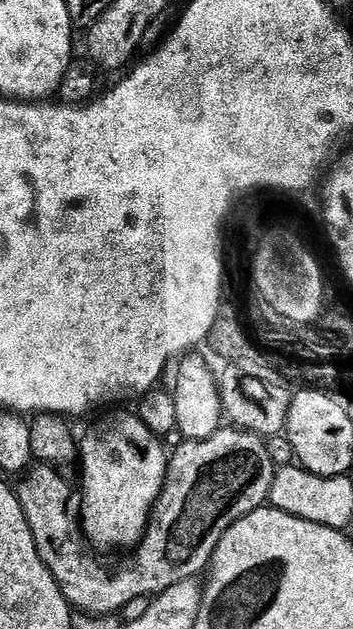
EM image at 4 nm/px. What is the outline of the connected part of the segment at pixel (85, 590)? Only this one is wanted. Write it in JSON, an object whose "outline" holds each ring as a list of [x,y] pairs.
{"outline":[[[37,463],[20,478],[21,506],[27,515],[39,559],[43,559],[47,571],[51,571],[55,583],[59,583],[63,595],[74,610],[82,609],[85,613],[117,613],[124,605],[138,600],[136,580],[129,567],[113,578],[101,569],[97,562],[98,554],[91,551],[81,527],[78,494],[74,486],[72,489],[57,473],[60,472],[53,465]]]}

